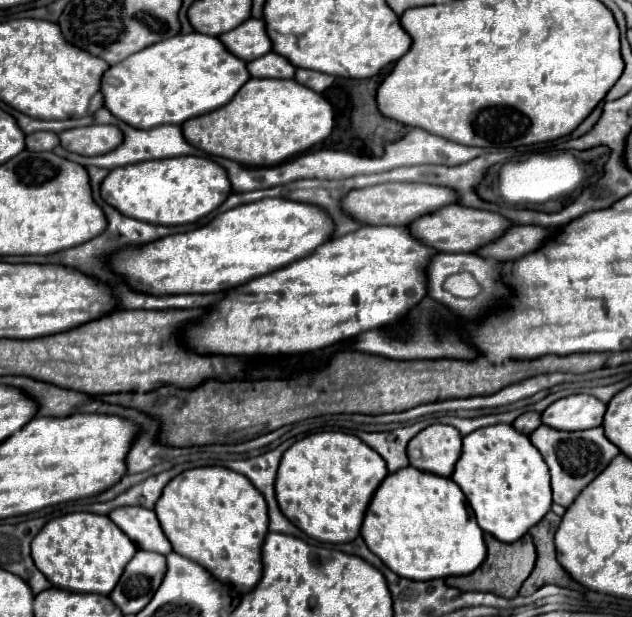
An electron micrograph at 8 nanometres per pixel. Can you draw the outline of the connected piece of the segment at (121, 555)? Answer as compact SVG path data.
M68 513L48 521L32 541L32 559L46 579L60 589L74 593L110 595L122 569L138 549L106 515Z

